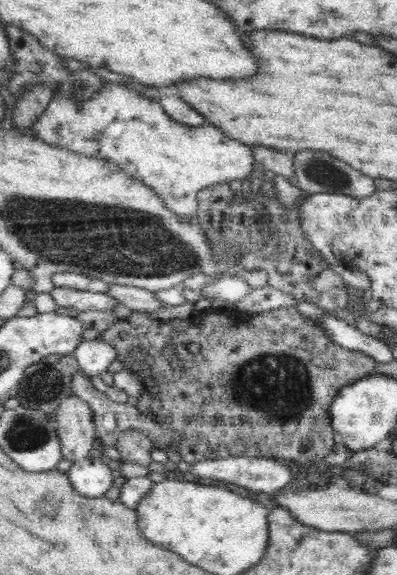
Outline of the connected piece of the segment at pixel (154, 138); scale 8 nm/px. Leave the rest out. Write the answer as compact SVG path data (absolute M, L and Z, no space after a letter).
M103 81L104 85L79 106L71 99L65 99L65 94L54 95L43 114L32 124L37 136L47 144L63 147L87 157L107 159L119 165L121 171L133 175L135 179L153 188L167 208L177 213L181 219L187 218L191 223L195 223L198 209L197 193L202 188L217 183L229 184L234 180L242 182L252 172L255 158L249 145L227 137L221 129L209 122L190 127L175 121L165 113L159 100L141 95L131 85Z

